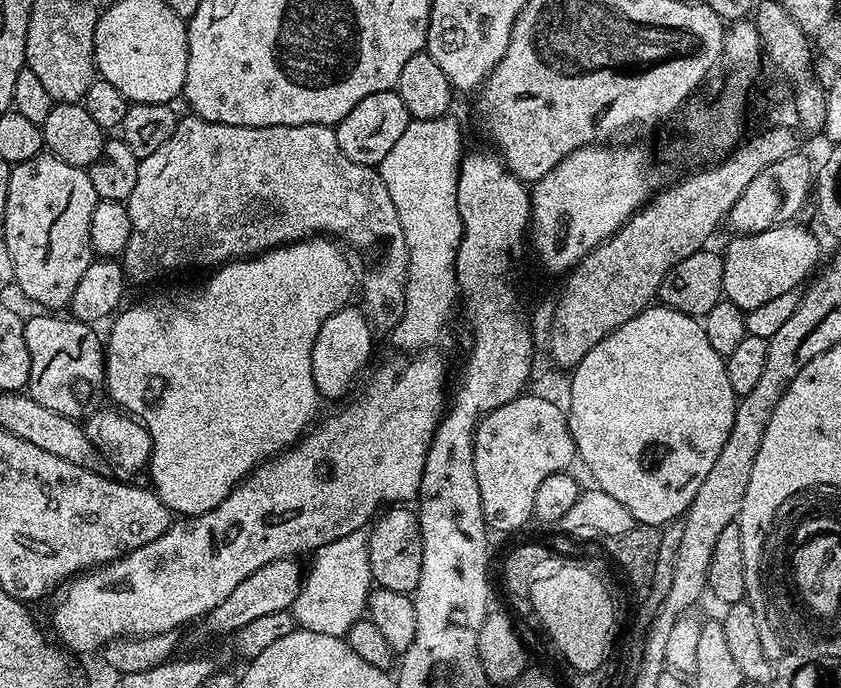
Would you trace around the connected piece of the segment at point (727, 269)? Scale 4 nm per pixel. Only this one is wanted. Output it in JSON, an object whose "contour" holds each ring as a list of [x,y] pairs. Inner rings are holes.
{"contour":[[[800,222],[779,224],[770,230],[736,234],[731,238],[733,240],[722,248],[724,296],[745,310],[797,291],[821,263],[819,238]]]}

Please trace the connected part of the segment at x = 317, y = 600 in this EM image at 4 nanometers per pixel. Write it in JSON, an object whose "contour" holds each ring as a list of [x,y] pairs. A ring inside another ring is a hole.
{"contour":[[[351,532],[334,542],[324,544],[315,549],[312,558],[312,569],[309,572],[307,569],[298,590],[298,598],[290,609],[295,623],[310,632],[347,637],[354,622],[365,615],[368,594],[374,587],[368,557],[368,532]]]}

